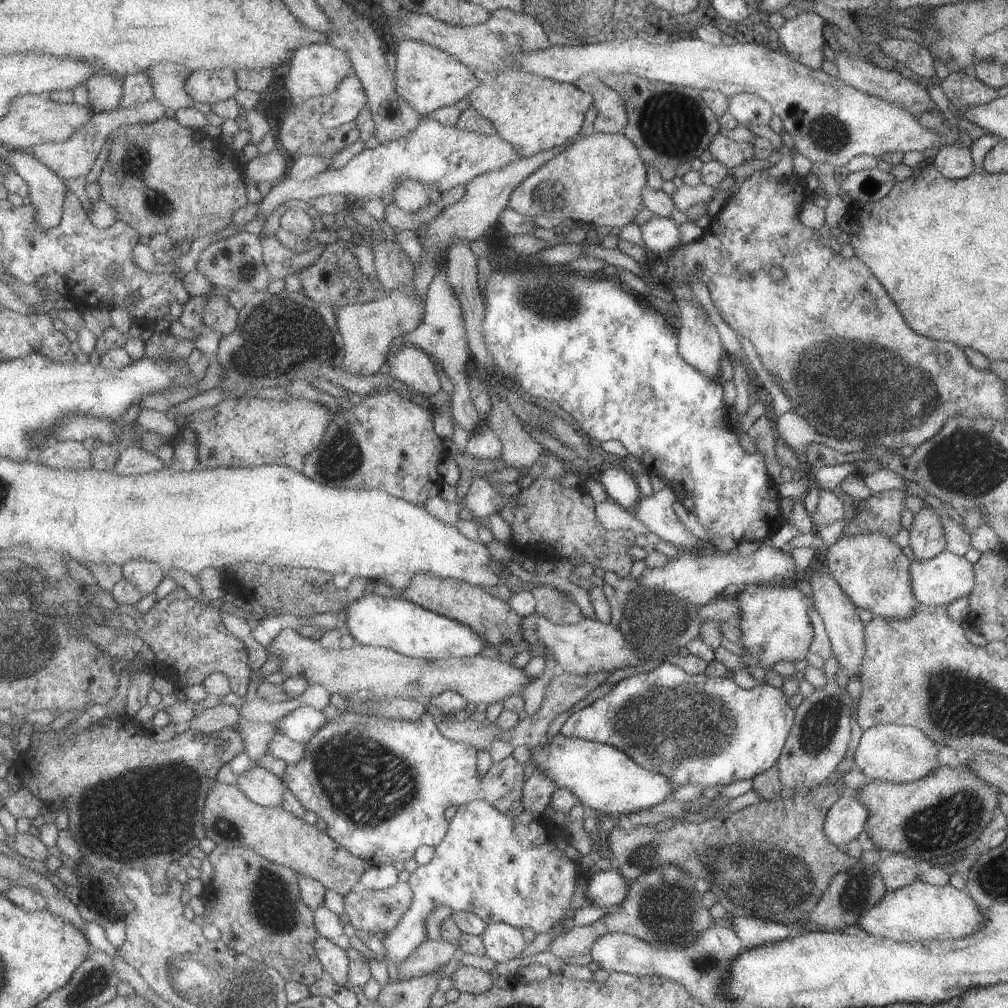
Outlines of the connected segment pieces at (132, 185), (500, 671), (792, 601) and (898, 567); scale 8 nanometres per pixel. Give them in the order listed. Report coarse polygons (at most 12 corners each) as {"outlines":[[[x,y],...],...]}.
{"outlines":[[[123,125],[99,200],[177,245],[247,206],[225,142]],[[280,631],[264,649],[288,677],[331,694],[474,705],[532,679],[477,655],[430,661],[356,643]],[[792,583],[746,584],[741,664],[808,656],[812,600]],[[881,532],[841,537],[819,558],[872,616],[919,604],[901,549]]]}

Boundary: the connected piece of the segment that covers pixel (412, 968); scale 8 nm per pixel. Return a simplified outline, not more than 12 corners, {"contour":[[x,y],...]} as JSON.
{"contour":[[428,939],[398,966],[402,980],[428,975],[460,953],[459,944]]}

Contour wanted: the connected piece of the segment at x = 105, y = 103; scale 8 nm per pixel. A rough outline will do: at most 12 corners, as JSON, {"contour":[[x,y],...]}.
{"contour":[[91,77],[88,99],[95,113],[120,108],[124,78]]}

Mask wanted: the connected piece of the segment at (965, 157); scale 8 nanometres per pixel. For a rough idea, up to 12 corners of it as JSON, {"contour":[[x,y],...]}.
{"contour":[[943,145],[930,161],[946,179],[975,172],[968,145]]}

